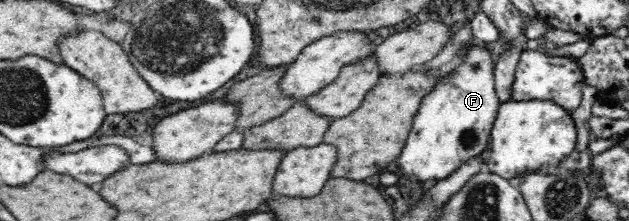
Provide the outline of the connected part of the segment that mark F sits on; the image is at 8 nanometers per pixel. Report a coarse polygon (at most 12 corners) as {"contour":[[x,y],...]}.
{"contour":[[473,41],[437,75],[399,155],[428,183],[478,158],[502,105]]}

